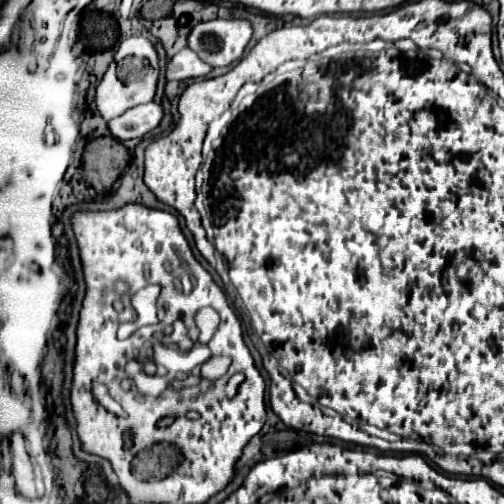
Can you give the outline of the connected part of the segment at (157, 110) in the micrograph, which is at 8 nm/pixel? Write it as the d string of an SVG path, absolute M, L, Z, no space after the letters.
M147 102L131 108L129 112L117 116L115 120L109 120L107 126L109 132L123 142L123 140L143 138L147 132L159 126L161 118L163 118L163 108L155 102Z

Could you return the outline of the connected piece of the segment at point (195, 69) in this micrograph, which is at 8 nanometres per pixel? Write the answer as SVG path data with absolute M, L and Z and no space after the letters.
M185 48L167 62L165 78L167 80L189 80L189 78L203 78L209 72L211 72L211 66L205 64L203 60L199 60L199 56L195 56L195 52Z

